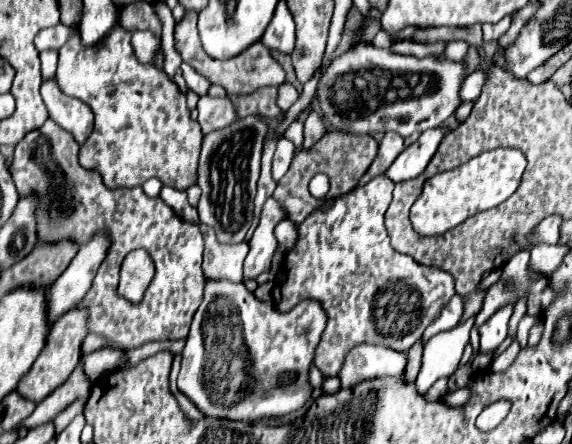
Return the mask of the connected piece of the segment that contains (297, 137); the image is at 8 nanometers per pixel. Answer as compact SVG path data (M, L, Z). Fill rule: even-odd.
M296 119L296 121L288 127L288 133L284 133L284 137L290 139L290 141L296 145L296 149L300 149L300 147L302 147L302 121Z

